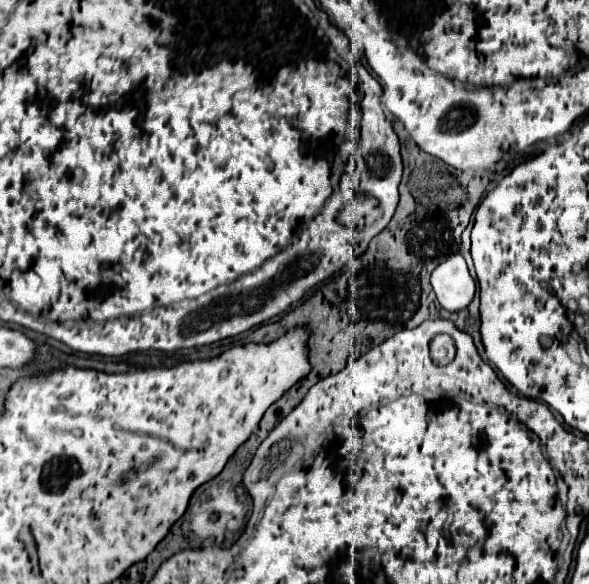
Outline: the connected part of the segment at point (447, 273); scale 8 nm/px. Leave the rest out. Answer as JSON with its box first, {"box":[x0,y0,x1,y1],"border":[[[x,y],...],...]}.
{"box":[430,255,476,313],"border":[[[452,255],[440,263],[434,269],[430,281],[438,303],[452,313],[466,309],[476,293],[476,281],[470,277],[462,255]]]}

